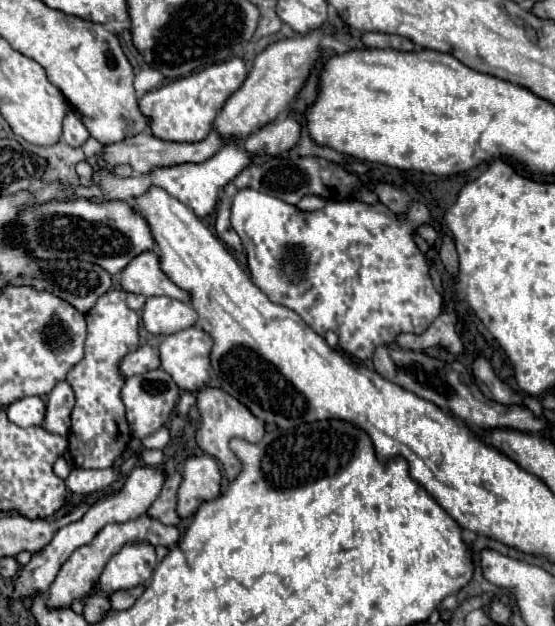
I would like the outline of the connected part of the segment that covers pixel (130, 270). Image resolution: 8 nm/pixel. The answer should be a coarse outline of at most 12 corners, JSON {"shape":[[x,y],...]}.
{"shape":[[149,250],[121,270],[125,292],[189,302]]}

